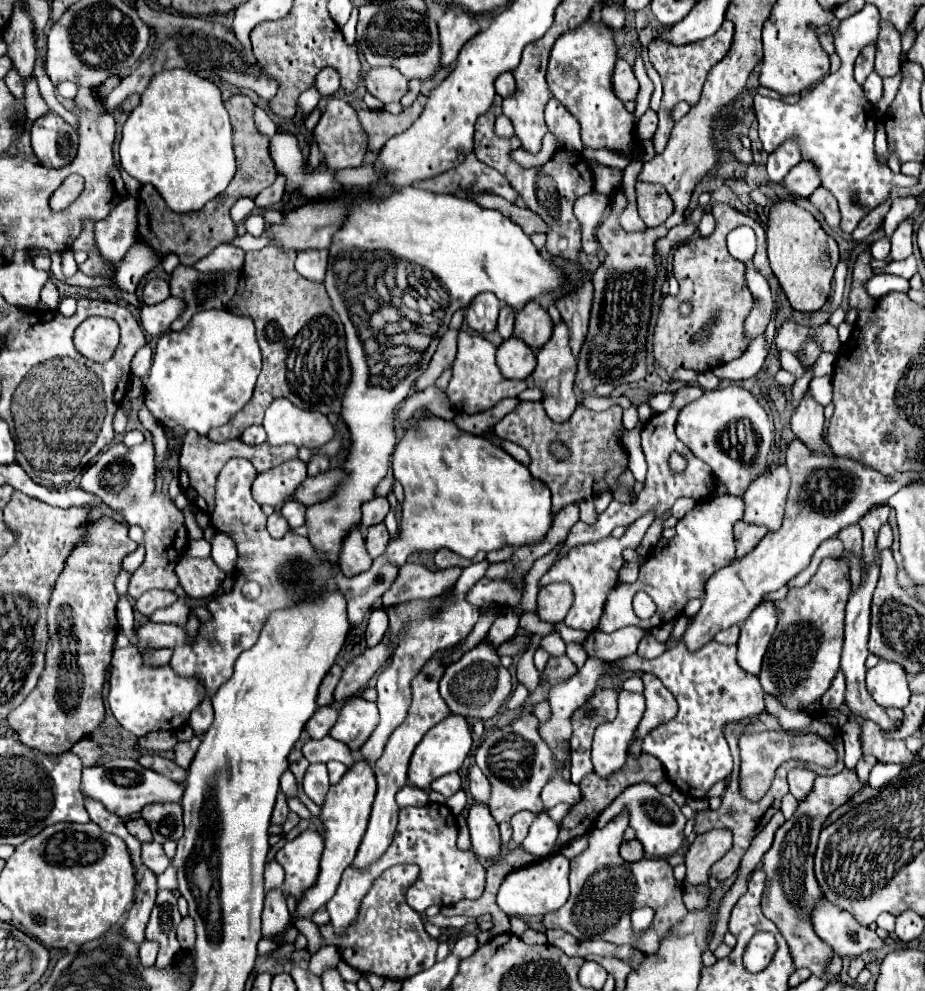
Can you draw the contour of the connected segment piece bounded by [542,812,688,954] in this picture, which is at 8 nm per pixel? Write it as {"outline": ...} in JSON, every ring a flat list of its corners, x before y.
{"outline":[[628,812,614,816,604,828,596,828,590,834,590,846,582,856,570,862,570,898,568,902,556,910,548,912,542,918,542,924,548,930,560,928,578,940,606,940,612,944,628,944,632,942,632,924,630,914,636,908,650,906,654,910,652,928,638,940,634,946,644,954,652,954,660,948,664,936,672,932,672,928,684,920,688,914,682,902,682,886,678,884,676,896,676,878,672,874,672,866,668,860,638,860,624,862,620,856,620,844,624,840,624,830,628,828]]}

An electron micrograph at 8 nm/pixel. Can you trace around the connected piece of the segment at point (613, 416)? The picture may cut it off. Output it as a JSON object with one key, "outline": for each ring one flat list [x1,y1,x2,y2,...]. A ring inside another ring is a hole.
{"outline":[[520,402,516,412,510,412,504,416,498,424,498,436,506,438,524,450,528,450,532,462,530,472,532,476,544,480,552,492,552,510,560,512,568,504,576,504,586,500,588,496,598,496,604,492,616,492,618,478,628,470,628,452,618,440,618,430,624,430,622,426,622,408,610,406,606,412,590,412,586,408,578,408,588,414,572,414,570,420,558,424,552,422,546,412,542,410,540,402],[554,442,564,444,570,450,570,456,564,460,558,460,550,446]]}

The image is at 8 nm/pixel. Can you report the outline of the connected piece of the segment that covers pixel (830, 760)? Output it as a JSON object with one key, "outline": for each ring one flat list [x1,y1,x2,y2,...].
{"outline":[[792,732,744,734,740,738,740,756,742,756,742,794,752,802,762,798,764,790,770,788,774,770,788,760,800,760,824,768,832,768,836,764,834,748,816,734,792,734]]}

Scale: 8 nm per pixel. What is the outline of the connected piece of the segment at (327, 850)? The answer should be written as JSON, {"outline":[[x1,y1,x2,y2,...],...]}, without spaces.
{"outline":[[358,758,348,768,348,772,342,776,342,780,338,784,330,786,330,792,328,792,324,806,322,806,322,812,320,812,320,820,326,826,324,854,320,860,320,876,318,876,316,886,312,886,304,894,304,898,298,902,296,914,292,916,292,920,296,916,302,916,302,918,312,916,318,908,322,908,334,896,334,892,340,884,340,876,352,864,352,860,358,852,358,846,364,838,364,832,368,828,370,810,372,810,372,804,376,798,376,788,378,788,378,784,376,784,376,774,374,774,374,764,364,760,364,758]]}

